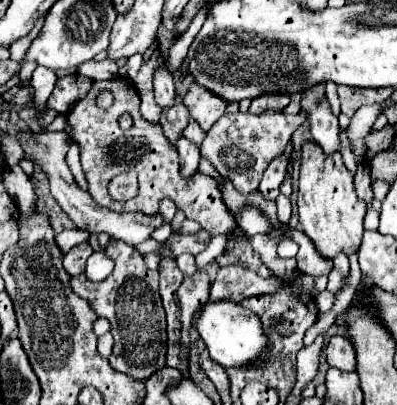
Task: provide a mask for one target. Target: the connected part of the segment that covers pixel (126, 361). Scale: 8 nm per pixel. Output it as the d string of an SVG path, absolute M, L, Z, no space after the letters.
M113 242L107 254L115 260L115 270L101 282L83 280L80 286L78 275L71 277L71 288L79 298L85 298L93 312L107 318L111 324L111 334L115 338L109 364L113 370L123 372L139 382L153 376L157 370L165 368L167 354L167 334L165 334L165 312L159 296L159 272L151 272L143 256L125 242Z

